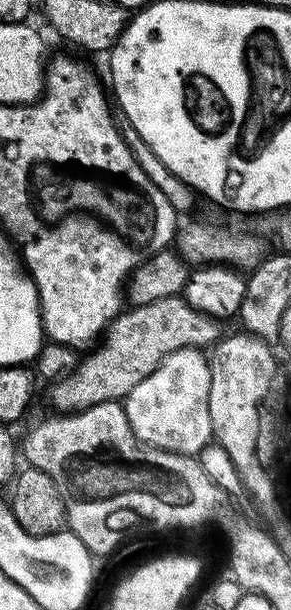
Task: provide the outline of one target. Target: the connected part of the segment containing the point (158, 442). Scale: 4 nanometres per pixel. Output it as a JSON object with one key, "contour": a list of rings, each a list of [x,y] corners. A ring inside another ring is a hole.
{"contour":[[[186,347],[171,353],[149,377],[135,385],[123,401],[130,427],[139,440],[151,447],[196,456],[213,437],[209,388],[211,371],[204,350]]]}

